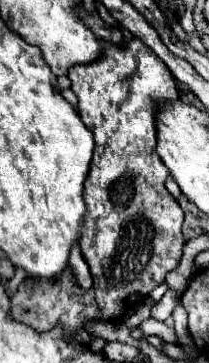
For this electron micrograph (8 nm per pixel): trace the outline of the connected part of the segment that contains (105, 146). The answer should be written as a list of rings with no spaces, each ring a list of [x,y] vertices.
[[[132,37],[122,45],[114,45],[104,39],[98,39],[98,43],[102,47],[100,57],[92,63],[70,67],[68,77],[72,81],[72,91],[78,97],[78,115],[92,131],[96,143],[90,173],[84,181],[86,225],[80,249],[94,277],[94,291],[104,319],[116,321],[130,315],[156,285],[164,283],[166,273],[172,271],[182,257],[184,211],[164,185],[170,173],[156,153],[156,115],[160,105],[180,101],[182,91],[162,59],[158,59],[140,39]]]

